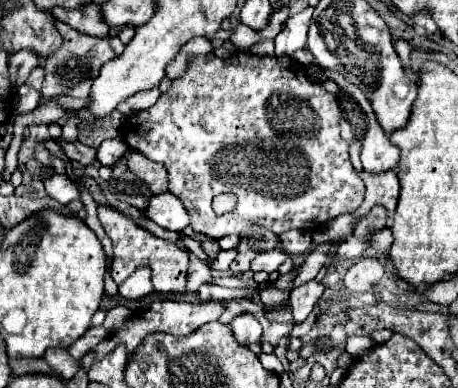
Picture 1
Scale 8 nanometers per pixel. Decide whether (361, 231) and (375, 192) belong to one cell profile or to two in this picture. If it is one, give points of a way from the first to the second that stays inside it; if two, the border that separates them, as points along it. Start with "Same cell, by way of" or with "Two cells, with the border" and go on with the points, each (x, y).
Two cells, with the border (356, 222), (360, 221), (366, 214), (369, 214), (372, 208), (377, 205), (385, 206), (385, 209), (390, 214)

